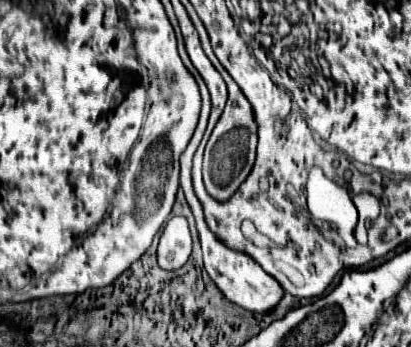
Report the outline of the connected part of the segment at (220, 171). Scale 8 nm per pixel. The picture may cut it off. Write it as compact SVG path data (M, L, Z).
M229 81L227 87L229 87L227 107L207 141L205 157L203 157L205 189L213 199L221 203L227 201L251 173L251 167L255 161L255 147L257 147L257 125L253 119L253 109L233 81Z

